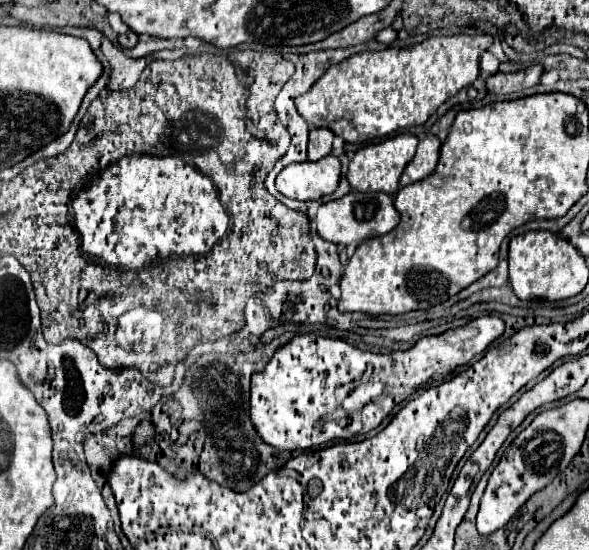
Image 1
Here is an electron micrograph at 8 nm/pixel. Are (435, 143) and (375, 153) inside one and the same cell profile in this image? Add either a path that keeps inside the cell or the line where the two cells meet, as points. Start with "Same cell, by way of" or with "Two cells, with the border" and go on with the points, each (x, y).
Two cells, with the border (400, 187), (400, 177), (403, 175), (403, 172), (405, 171), (407, 164), (409, 164), (409, 162), (413, 159), (413, 156), (415, 156), (419, 140)

